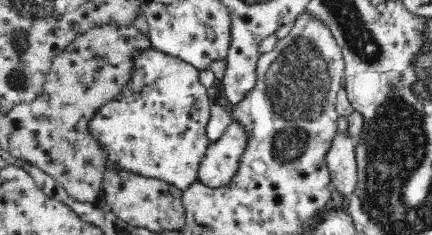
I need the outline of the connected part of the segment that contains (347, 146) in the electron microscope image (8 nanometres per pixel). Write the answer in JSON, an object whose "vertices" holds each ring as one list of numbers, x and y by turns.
{"vertices":[[349,131,345,134,340,132,334,138,326,160,333,186,349,197,359,179,356,148,356,141,350,137]]}

